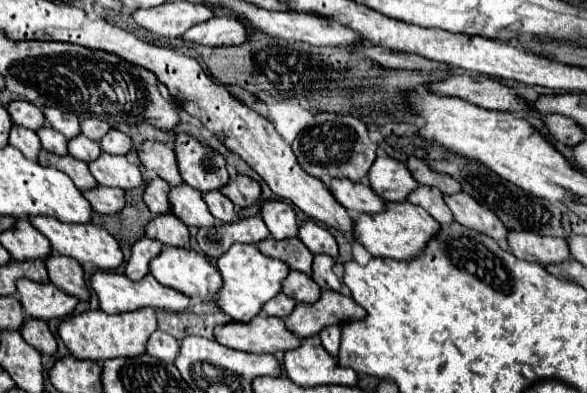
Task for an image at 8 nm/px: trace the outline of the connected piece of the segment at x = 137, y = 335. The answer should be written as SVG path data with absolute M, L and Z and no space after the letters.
M149 307L119 315L107 315L101 309L87 309L83 313L71 315L65 321L61 321L57 333L65 343L65 347L73 353L73 357L105 361L113 357L137 357L139 353L145 353L147 339L155 329L157 329L155 311Z

